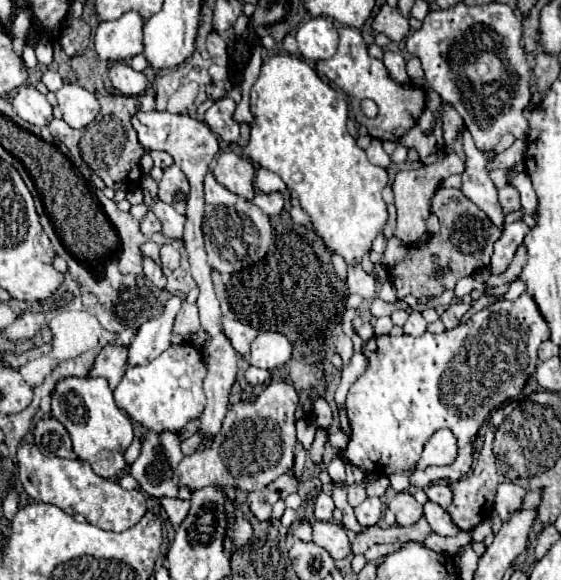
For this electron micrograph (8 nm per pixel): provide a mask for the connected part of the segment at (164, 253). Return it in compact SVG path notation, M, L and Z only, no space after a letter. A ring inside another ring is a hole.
M165 244L163 248L161 248L161 264L163 264L163 268L167 268L167 270L175 270L177 266L179 266L179 250L175 248L175 246L171 246L171 244Z

